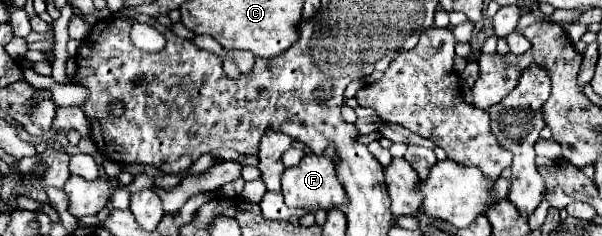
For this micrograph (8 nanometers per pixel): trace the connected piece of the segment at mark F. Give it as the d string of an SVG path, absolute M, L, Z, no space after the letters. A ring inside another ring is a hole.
M327 147L323 151L323 155L305 155L301 159L299 165L285 169L283 177L281 177L281 185L283 185L283 197L285 197L285 205L287 207L303 207L303 209L335 209L343 203L347 203L345 191L337 179L337 165L339 165L339 157L333 151L333 147Z

